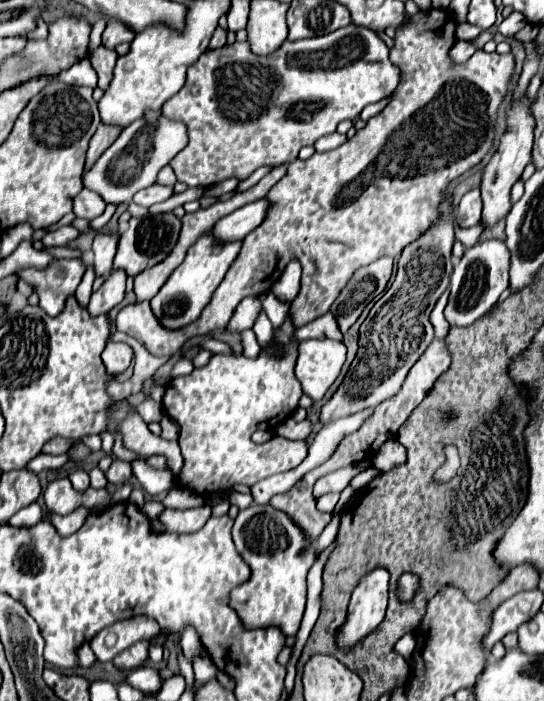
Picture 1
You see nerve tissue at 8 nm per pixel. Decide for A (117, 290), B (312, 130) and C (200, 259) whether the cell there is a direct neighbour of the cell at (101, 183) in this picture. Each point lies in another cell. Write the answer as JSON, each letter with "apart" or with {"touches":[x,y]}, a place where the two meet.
{"A":"apart","B":{"touches":[186,132]},"C":"apart"}

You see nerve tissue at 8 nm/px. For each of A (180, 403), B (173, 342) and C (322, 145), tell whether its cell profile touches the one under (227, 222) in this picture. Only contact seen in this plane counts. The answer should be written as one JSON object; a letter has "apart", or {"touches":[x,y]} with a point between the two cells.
{"A":"apart","B":{"touches":[261,222]},"C":"apart"}

